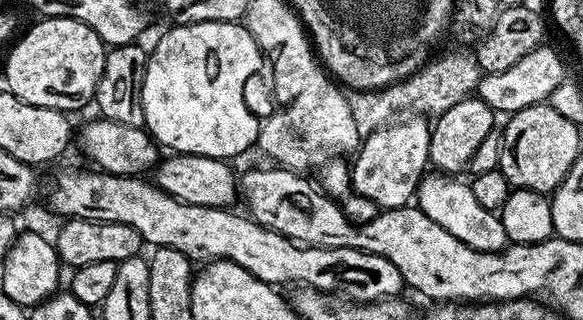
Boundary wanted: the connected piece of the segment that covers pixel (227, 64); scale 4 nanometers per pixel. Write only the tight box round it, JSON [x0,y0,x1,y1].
[143,22,263,160]

